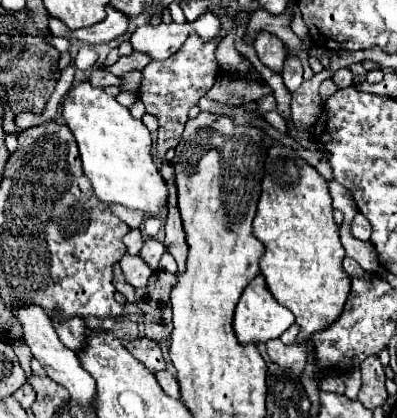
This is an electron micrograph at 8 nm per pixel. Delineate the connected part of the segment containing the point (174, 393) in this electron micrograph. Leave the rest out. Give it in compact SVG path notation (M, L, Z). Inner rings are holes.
M158 371L156 373L156 381L160 383L160 387L164 389L164 393L172 399L180 399L180 387L178 387L178 379L168 373L168 371Z

